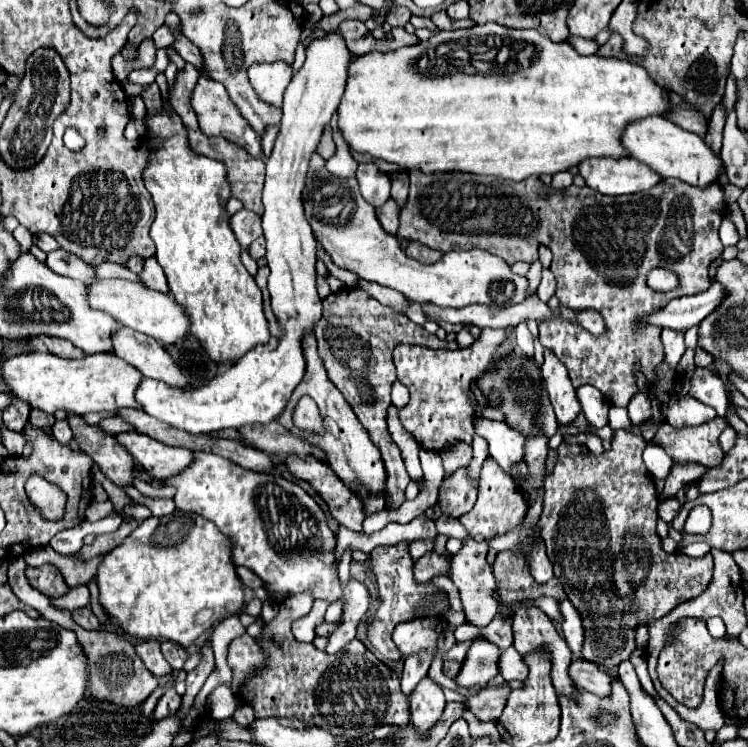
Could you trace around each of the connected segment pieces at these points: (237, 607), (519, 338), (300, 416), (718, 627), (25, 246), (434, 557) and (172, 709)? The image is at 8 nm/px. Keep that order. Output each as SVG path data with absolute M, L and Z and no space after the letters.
M174 511L172 515L164 517L148 517L100 563L96 575L100 587L100 603L126 633L138 639L162 637L162 641L176 641L185 649L206 629L212 629L216 621L226 617L238 615L242 625L248 627L254 617L244 611L244 587L232 563L232 549L234 543L230 537L220 533L212 521L196 513Z
M520 323L516 327L516 343L524 355L528 355L528 357L534 355L534 337L532 337L530 329L526 327L526 323Z
M302 397L298 401L298 405L294 407L292 411L292 419L294 419L294 425L298 429L304 429L304 431L312 431L316 435L322 435L324 433L324 421L322 421L322 415L316 407L316 403L312 401L312 397Z
M713 617L706 620L708 630L714 638L723 637L726 632L725 624L719 617Z
M19 225L13 232L14 238L20 243L21 253L26 253L33 245L33 235L24 226Z
M430 551L414 564L414 579L417 583L426 583L437 575L450 575L450 559Z
M172 687L172 689L168 689L168 691L160 697L160 701L158 701L156 709L154 709L154 719L168 717L168 713L176 713L178 707L180 707L180 695L178 695L178 693L174 691L174 687Z

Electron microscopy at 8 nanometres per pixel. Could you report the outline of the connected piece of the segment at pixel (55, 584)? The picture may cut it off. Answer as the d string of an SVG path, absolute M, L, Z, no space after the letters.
M46 563L42 567L26 567L26 577L38 591L42 591L44 595L48 595L52 599L66 595L70 589L66 585L62 573L50 563Z

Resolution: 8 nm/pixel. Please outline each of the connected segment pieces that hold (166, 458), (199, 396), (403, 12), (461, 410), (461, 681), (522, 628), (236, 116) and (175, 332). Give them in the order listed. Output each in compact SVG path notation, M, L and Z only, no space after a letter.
M136 431L118 433L116 441L134 457L134 461L140 463L142 469L146 469L156 479L180 473L180 469L192 461L192 451L182 447L168 447Z
M330 31L324 37L314 37L310 45L306 47L306 61L298 73L294 73L292 81L288 83L284 91L284 101L282 101L282 125L274 141L272 155L266 159L266 185L262 193L262 203L264 203L264 215L262 215L262 229L266 237L266 259L270 265L270 279L268 279L268 291L272 299L272 311L280 319L284 331L282 337L272 337L268 345L260 345L252 349L252 353L246 353L238 363L234 363L230 369L226 369L222 375L216 375L212 381L200 385L200 387L184 387L184 389L174 389L172 385L144 377L142 383L136 387L136 401L142 405L142 411L148 413L154 419L160 419L168 423L174 429L188 431L192 435L198 433L212 433L220 431L226 427L242 427L242 425L252 425L252 423L270 423L278 417L278 413L286 407L288 397L292 395L294 387L302 381L304 377L304 355L300 341L308 329L314 327L314 323L320 319L322 305L320 297L316 293L316 237L304 217L304 205L302 205L302 191L306 187L306 177L308 177L308 163L312 153L316 151L324 127L330 123L332 115L336 113L344 89L346 89L346 77L348 77L348 65L352 61L352 55L346 47L346 41L342 33Z
M392 7L390 13L386 15L384 23L388 23L390 27L404 27L410 21L412 13L406 7Z
M514 327L504 329L482 329L480 337L466 349L430 349L422 345L400 343L394 349L394 365L398 379L410 389L410 401L400 409L402 427L424 447L440 451L454 441L470 443L474 437L472 417L474 409L470 405L468 393L472 379L480 377L496 353L498 345L504 343L504 337L512 335Z
M476 641L468 651L468 661L464 661L464 669L456 679L458 685L470 687L476 683L486 683L494 675L498 675L498 647L488 641Z
M516 603L514 605L514 615L512 615L512 631L514 631L514 647L518 653L528 653L534 651L536 647L548 647L550 657L552 657L552 683L556 693L572 693L572 679L568 677L568 665L572 661L572 651L568 649L568 643L564 641L564 637L556 631L554 623L548 619L548 615L544 611L540 611L536 605L522 605Z
M200 77L194 91L192 91L192 99L190 99L192 109L198 115L198 123L200 123L200 131L204 131L208 137L210 135L222 135L226 141L246 149L246 153L250 157L264 157L264 151L260 147L260 135L250 129L248 121L244 121L236 109L236 105L232 105L224 85L220 85L218 81L212 81L208 77Z
M96 279L90 285L86 285L86 301L90 303L92 309L106 311L112 315L118 323L136 329L140 333L146 333L160 341L162 345L170 345L176 341L182 341L190 333L190 323L188 317L184 315L182 307L172 301L168 295L152 291L140 283L128 281L128 279Z

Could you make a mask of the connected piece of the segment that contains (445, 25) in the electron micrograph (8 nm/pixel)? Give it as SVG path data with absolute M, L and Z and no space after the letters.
M442 9L442 11L438 11L438 13L434 13L430 19L436 23L436 27L438 27L438 29L446 29L446 31L456 29L456 27L454 27L454 25L456 25L456 21L454 21L454 19L450 19L450 17L448 17L448 13L446 13L444 9Z

